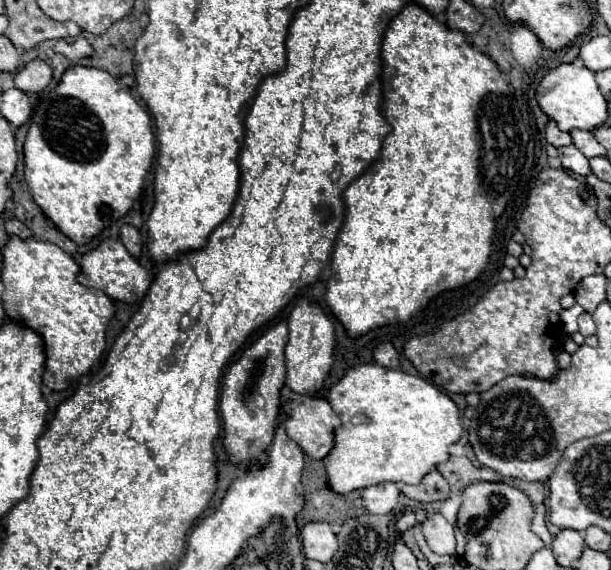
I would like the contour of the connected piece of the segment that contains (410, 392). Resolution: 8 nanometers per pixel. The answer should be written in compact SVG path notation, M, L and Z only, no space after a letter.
M377 363L347 369L329 389L329 403L343 425L335 429L335 443L323 461L331 491L341 495L383 481L419 485L437 463L447 461L449 445L463 433L459 409L445 393L423 377Z

